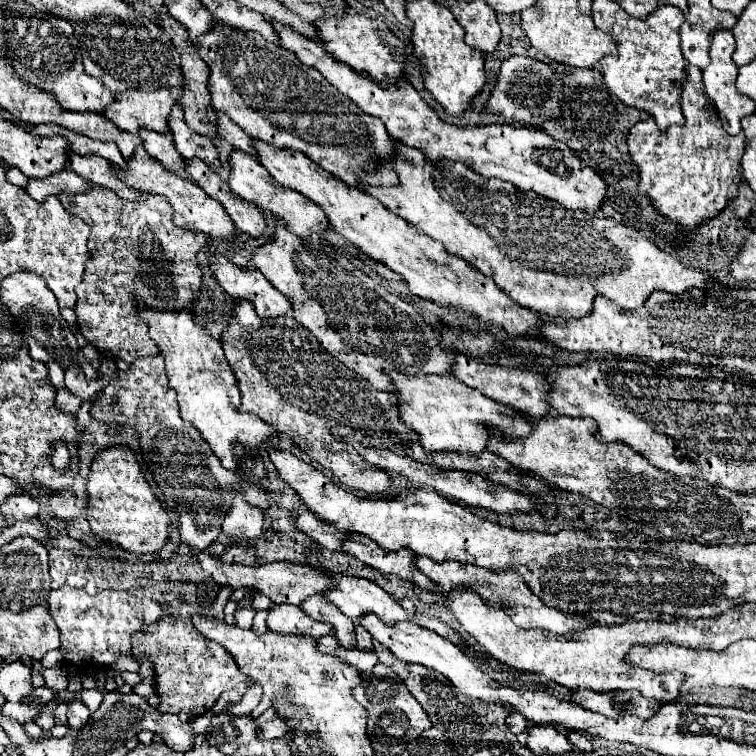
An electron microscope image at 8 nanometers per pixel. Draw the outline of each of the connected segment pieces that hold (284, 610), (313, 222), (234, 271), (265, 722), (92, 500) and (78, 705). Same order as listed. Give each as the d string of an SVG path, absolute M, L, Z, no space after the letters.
M279 603L279 605L271 605L269 607L267 627L269 627L269 631L309 635L313 639L333 633L329 623L321 623L321 621L309 619L309 615L305 615L301 611L301 607L293 607L289 603Z
M237 149L233 151L229 161L231 161L231 175L229 175L231 191L235 195L243 197L249 203L255 203L263 211L269 211L273 217L285 221L285 225L291 233L307 239L309 233L317 233L319 237L323 237L325 231L331 229L331 223L327 221L327 215L321 211L321 207L317 203L313 203L305 195L301 195L293 189L287 189L287 187L279 185L277 181L273 181L269 171L265 171L259 161L255 161L253 157L249 157L249 155L245 155L243 151L237 151Z
M221 255L209 259L219 285L235 299L247 299L263 319L291 315L293 307L259 271L243 271Z
M267 709L261 717L255 719L255 725L257 725L257 737L259 739L275 739L275 737L283 737L289 729L287 729L287 723L277 717L275 709Z
M111 447L95 457L91 465L91 475L87 481L89 509L87 521L91 531L103 541L117 543L131 553L157 553L169 541L170 517L161 501L153 495L151 485L147 483L141 467L135 459L135 453L123 447Z
M73 701L73 703L69 703L69 711L67 711L67 725L71 727L71 729L75 729L75 731L79 731L85 723L87 723L87 719L89 719L89 709L81 703L81 701Z

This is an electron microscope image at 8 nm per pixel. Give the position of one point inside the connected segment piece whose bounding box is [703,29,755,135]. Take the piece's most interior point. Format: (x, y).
(719, 78)

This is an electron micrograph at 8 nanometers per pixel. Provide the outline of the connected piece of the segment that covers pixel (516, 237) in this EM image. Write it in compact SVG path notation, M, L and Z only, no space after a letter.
M399 145L395 171L401 181L399 187L367 187L365 191L379 199L389 211L419 227L431 239L441 241L449 253L463 257L483 275L491 273L493 281L513 295L517 303L525 303L525 307L551 317L591 315L597 295L605 295L621 309L631 311L641 307L653 291L683 293L689 287L703 289L713 281L707 271L683 265L677 251L663 247L667 241L653 231L633 229L611 217L589 217L583 211L569 211L567 207L553 203L553 199L545 199L533 191L523 193L507 181L481 179L481 175L471 173L463 163L445 159L433 163L419 149Z

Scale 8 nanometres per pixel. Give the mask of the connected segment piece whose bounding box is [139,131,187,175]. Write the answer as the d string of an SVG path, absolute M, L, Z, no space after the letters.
M139 131L139 137L143 139L143 145L147 149L149 155L153 155L155 159L159 159L169 171L181 175L185 171L185 159L183 155L177 155L175 147L173 147L173 139L169 139L169 135L161 135L161 133L153 133L153 131Z

